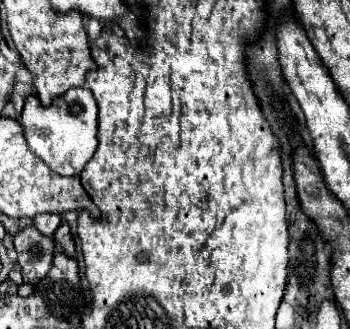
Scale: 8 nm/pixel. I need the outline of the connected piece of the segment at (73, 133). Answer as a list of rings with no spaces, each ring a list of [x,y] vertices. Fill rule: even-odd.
[[[70,88],[66,94],[54,98],[50,106],[42,106],[40,100],[34,94],[30,94],[26,98],[20,122],[30,150],[38,158],[42,158],[52,172],[60,176],[78,176],[96,152],[98,106],[88,88]]]

